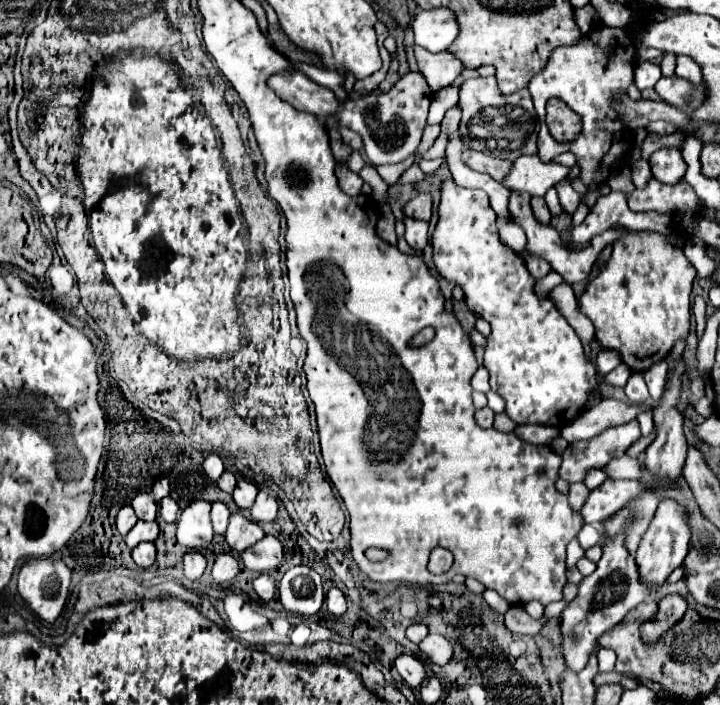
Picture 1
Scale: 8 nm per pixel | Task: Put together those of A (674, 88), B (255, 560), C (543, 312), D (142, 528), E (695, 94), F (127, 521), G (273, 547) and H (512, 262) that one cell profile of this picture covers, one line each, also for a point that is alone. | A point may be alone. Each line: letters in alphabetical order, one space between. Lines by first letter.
A E
B G
C H
D
F

